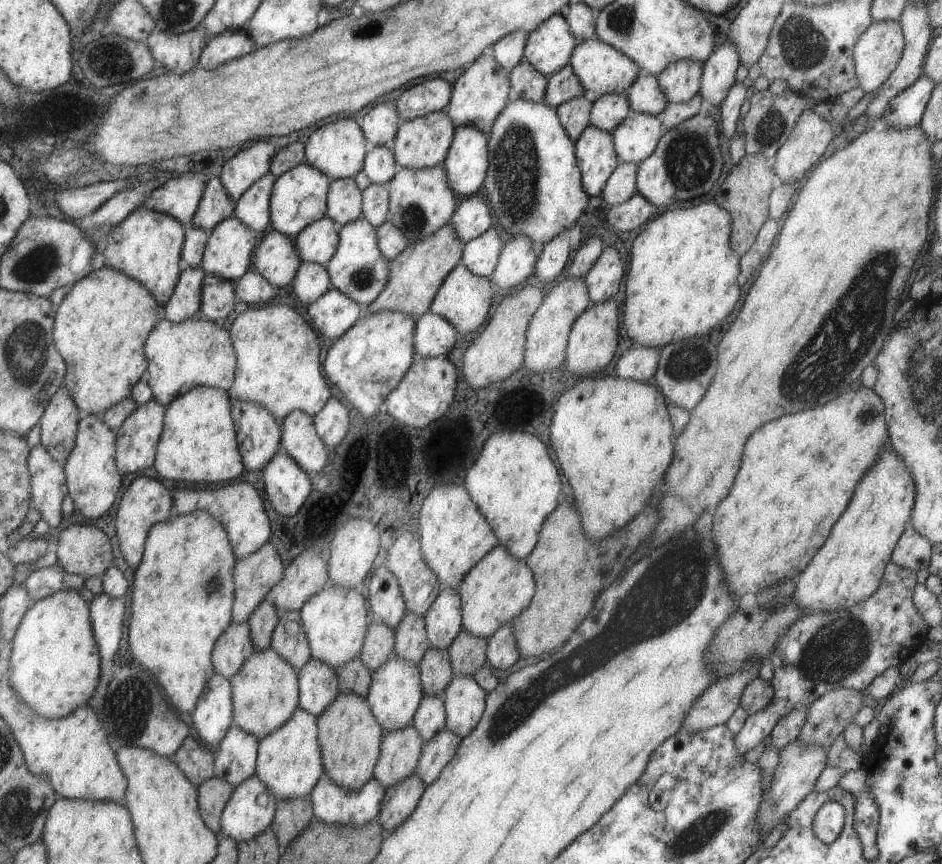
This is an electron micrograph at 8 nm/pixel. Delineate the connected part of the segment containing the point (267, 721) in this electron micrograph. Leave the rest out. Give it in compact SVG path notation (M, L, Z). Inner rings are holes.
M270 647L264 652L254 652L242 668L230 678L232 686L232 703L233 703L233 724L242 728L244 732L252 734L258 740L266 738L268 734L276 732L276 728L284 726L288 718L299 708L299 683L298 671L292 668L280 654Z

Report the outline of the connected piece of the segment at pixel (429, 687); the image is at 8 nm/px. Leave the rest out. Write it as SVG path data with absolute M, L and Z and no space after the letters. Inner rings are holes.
M428 648L419 664L419 670L424 696L442 697L446 686L454 678L448 650Z

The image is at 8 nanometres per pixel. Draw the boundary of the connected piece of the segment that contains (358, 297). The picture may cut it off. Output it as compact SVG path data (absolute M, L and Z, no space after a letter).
M363 217L338 227L339 246L336 254L326 264L331 287L352 298L356 303L370 305L386 288L390 278L390 264L378 248L377 230Z

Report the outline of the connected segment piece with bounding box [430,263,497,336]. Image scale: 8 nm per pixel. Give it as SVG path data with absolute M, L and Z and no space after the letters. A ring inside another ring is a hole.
M460 263L442 282L440 290L438 290L432 304L430 304L430 312L448 320L458 330L460 336L470 334L486 322L496 291L497 289L489 278L472 274L468 268Z

